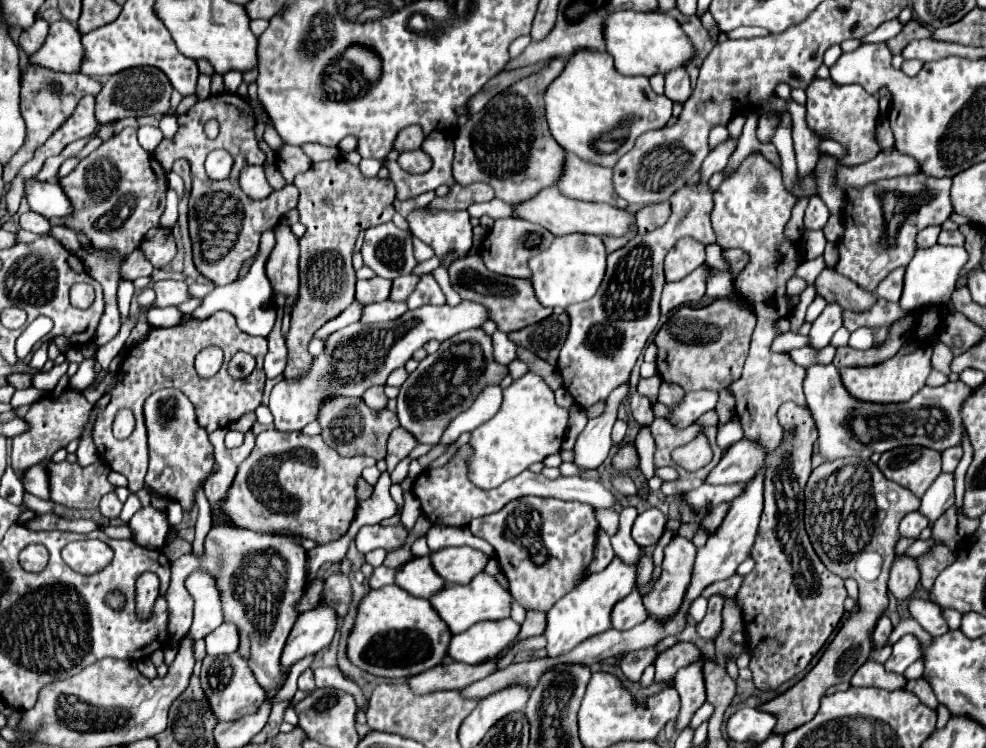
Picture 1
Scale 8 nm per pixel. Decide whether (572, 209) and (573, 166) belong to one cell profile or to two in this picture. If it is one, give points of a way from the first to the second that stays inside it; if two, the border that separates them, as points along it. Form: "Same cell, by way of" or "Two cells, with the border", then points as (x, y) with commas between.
Two cells, with the border (555, 185), (564, 196), (586, 202), (608, 203), (624, 209)

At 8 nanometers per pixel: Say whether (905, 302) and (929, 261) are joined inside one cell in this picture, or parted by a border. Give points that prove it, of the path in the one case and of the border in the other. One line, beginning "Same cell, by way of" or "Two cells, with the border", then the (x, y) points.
Same cell, by way of (925, 279)

